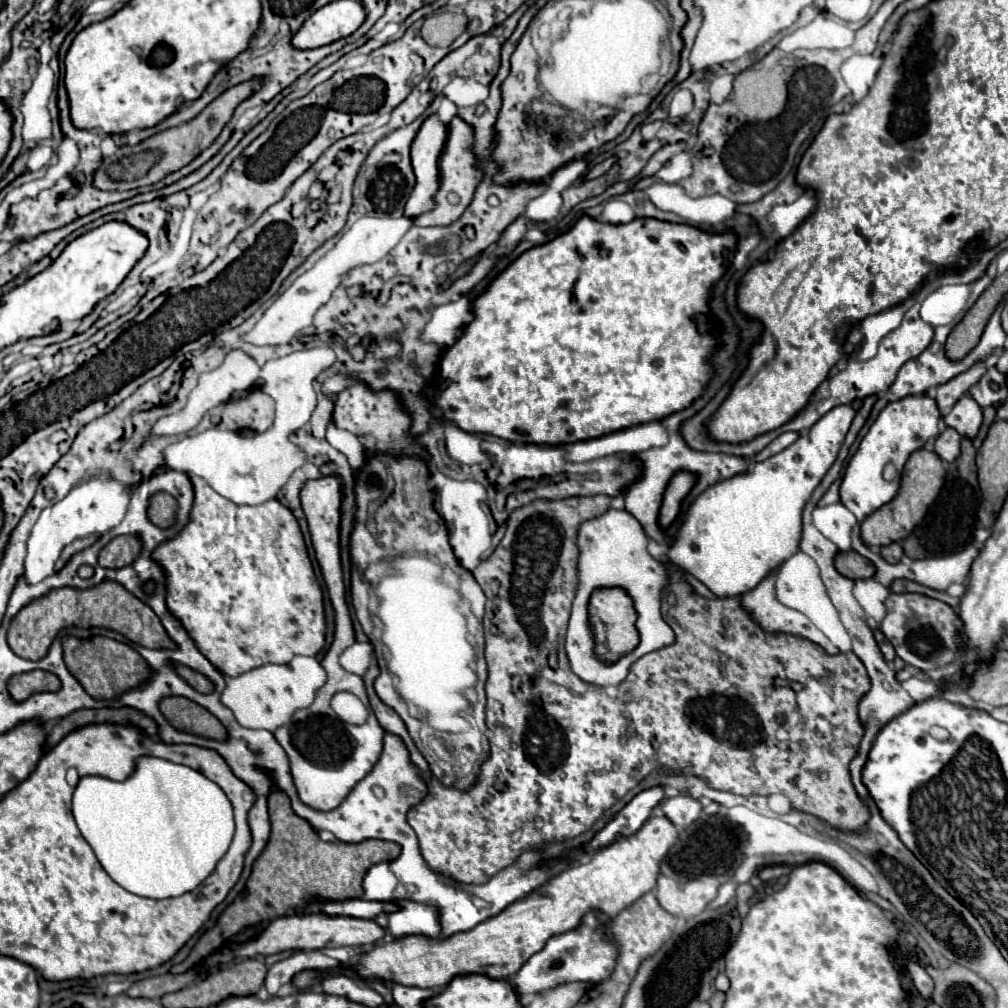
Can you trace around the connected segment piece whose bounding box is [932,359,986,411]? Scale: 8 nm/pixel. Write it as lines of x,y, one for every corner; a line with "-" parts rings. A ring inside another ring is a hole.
982,359
980,363
974,363
968,371
956,375
948,383
936,387
932,391
932,397
938,401
940,411
948,411
964,393
968,393
968,389
984,375
984,371
986,371
986,359

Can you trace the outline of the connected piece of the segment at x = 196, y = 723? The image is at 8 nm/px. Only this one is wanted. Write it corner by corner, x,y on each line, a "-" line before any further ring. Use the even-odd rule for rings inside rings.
164,697
164,717
180,731
224,741
226,729
222,723
198,703
186,697

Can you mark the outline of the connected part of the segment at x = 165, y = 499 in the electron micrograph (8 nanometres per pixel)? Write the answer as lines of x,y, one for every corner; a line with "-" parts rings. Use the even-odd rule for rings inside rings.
158,493
158,495
154,495
150,499
148,517
158,527
170,527
176,521
176,509
178,509
178,503
176,503
176,499
172,495

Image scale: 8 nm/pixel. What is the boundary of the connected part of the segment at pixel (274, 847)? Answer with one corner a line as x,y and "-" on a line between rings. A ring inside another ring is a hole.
272,789
270,793
268,811
272,835
262,855
254,863
252,875
246,883
246,895
236,899
238,903
232,903
234,907
228,907
214,927
222,941
228,941
236,933
240,933
240,917
244,927
248,929
254,925
266,925
272,919
286,915
288,911
304,911
314,901
356,899
362,895
362,879
366,871
376,863
392,861
400,855
400,847
396,843
382,839
366,839
362,843
324,843
304,819
294,815
290,799
278,789
-
288,851
306,851
308,859
288,859

